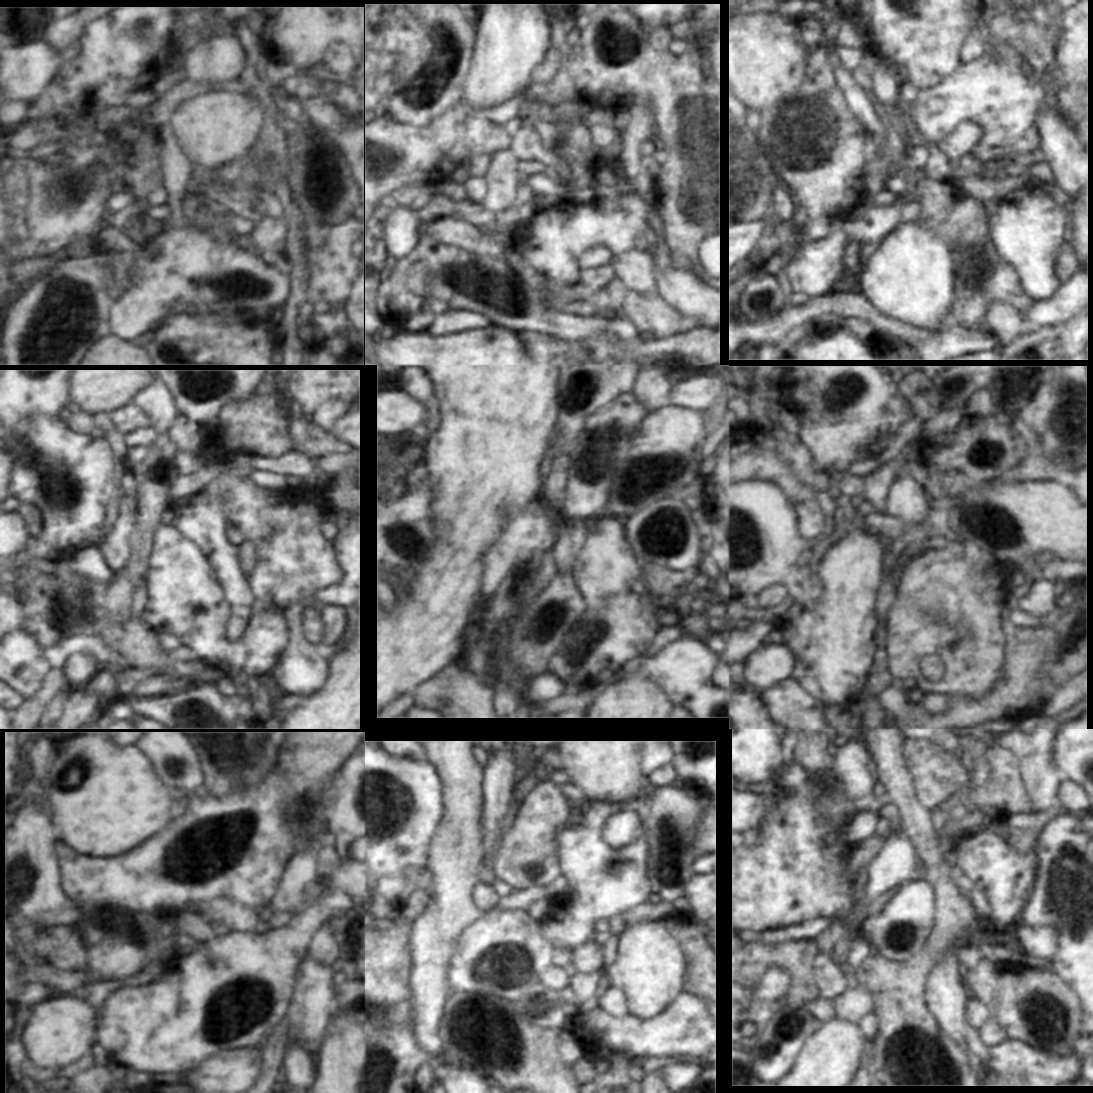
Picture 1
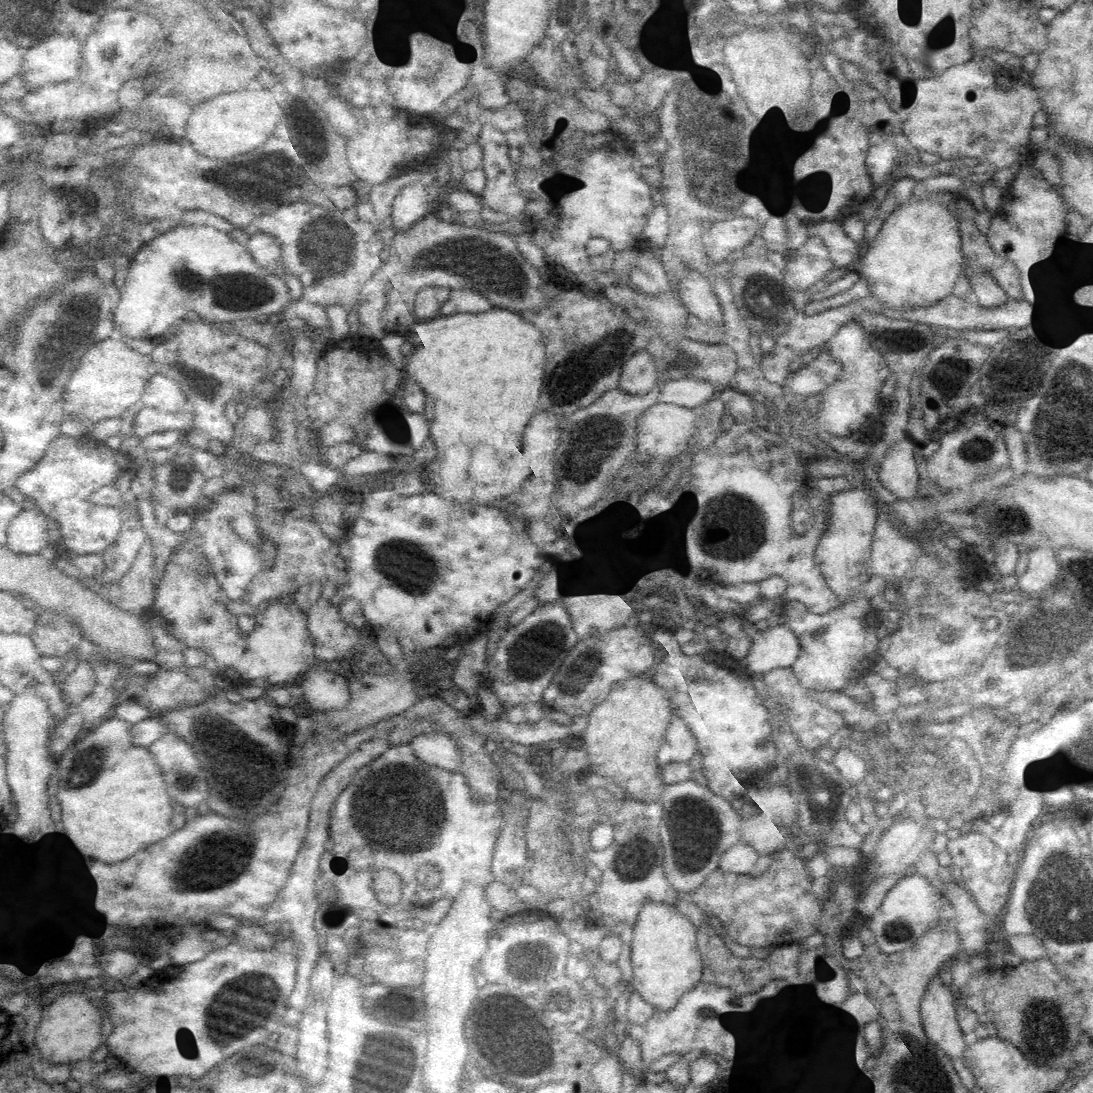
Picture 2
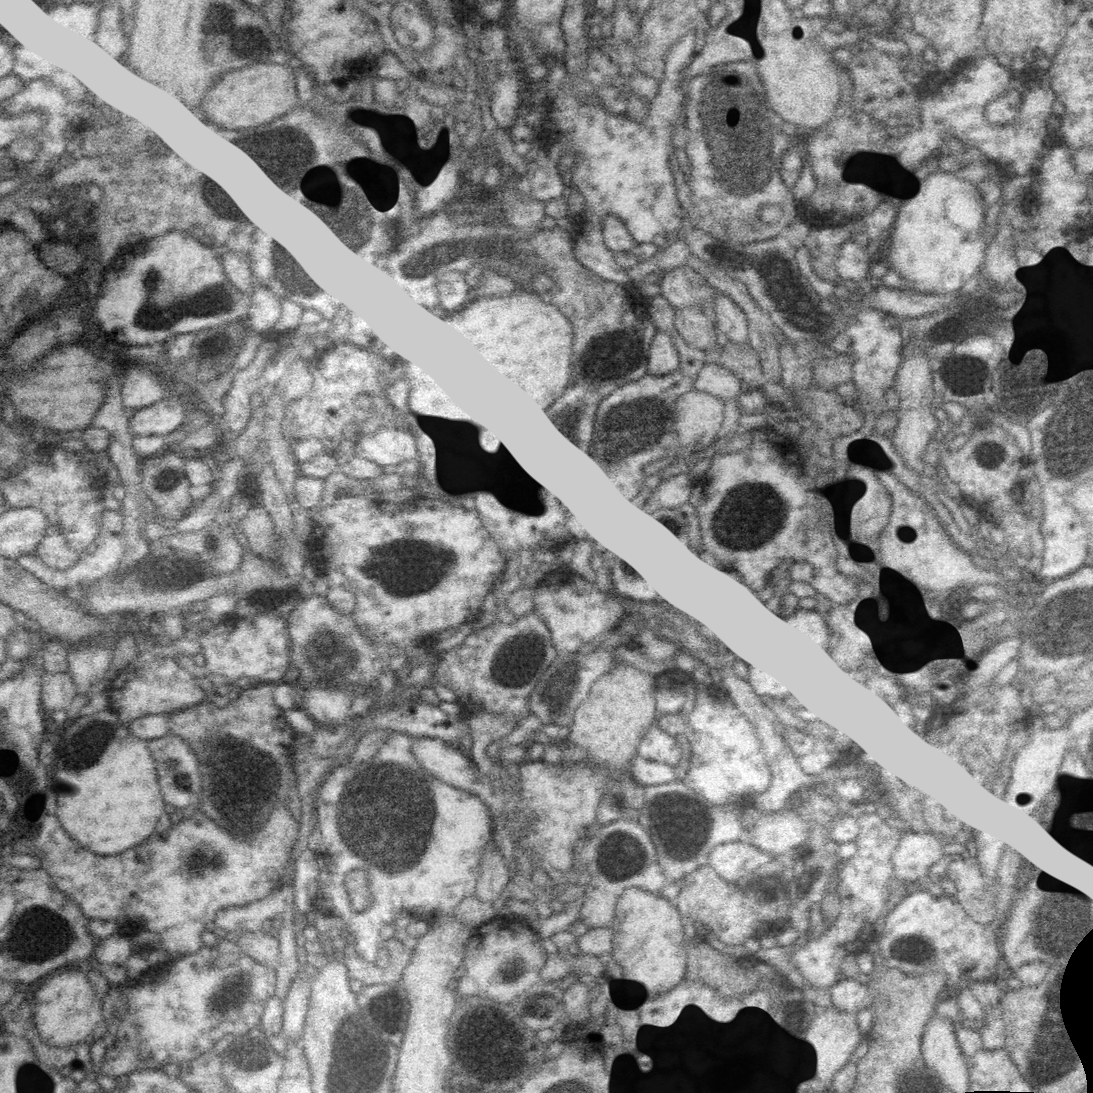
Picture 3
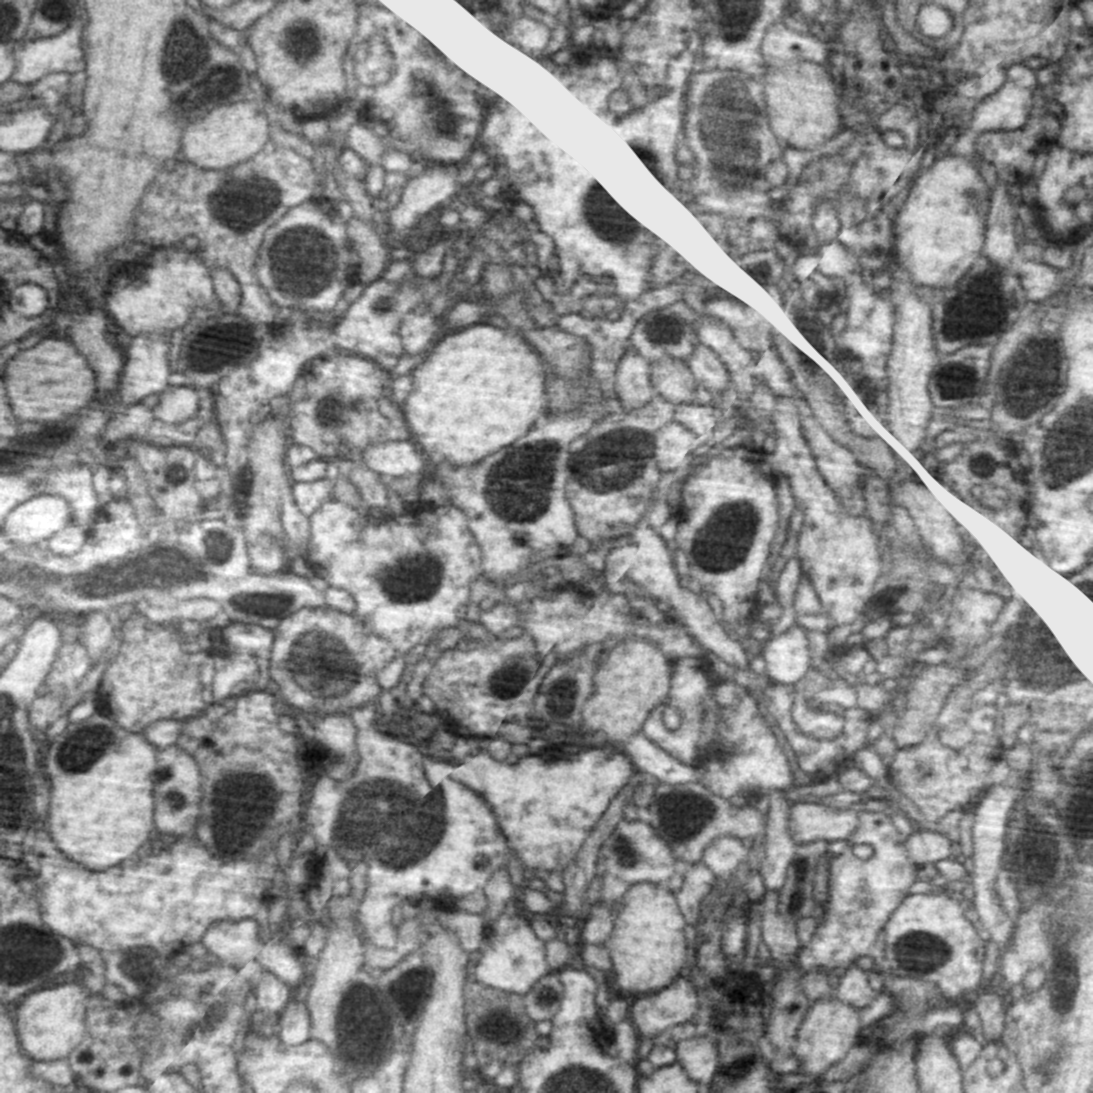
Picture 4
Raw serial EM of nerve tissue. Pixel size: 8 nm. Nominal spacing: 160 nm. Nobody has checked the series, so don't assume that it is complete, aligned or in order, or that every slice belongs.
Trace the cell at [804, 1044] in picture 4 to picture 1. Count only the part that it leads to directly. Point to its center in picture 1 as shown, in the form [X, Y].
[827, 1062]

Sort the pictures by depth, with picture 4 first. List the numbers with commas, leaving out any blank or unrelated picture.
4, 3, 2, 1

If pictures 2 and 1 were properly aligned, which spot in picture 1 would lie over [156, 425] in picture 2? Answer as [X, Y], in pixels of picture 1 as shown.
[144, 420]

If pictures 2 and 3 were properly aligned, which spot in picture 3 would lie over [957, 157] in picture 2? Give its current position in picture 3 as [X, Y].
[980, 147]

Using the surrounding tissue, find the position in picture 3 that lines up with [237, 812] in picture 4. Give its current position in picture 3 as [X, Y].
[247, 801]

